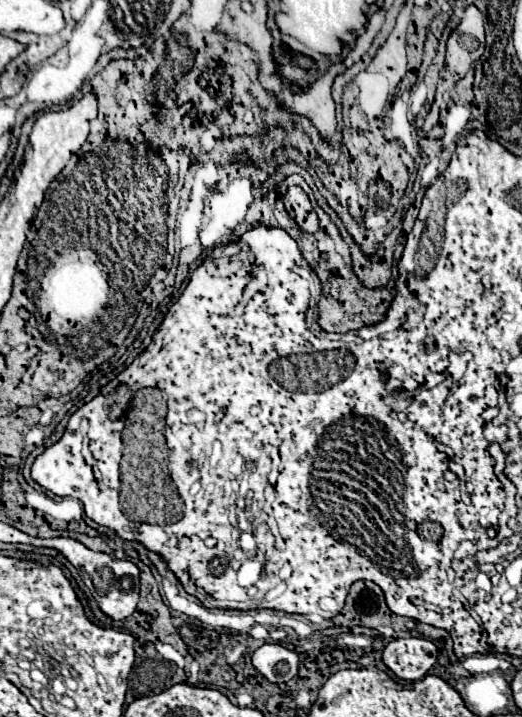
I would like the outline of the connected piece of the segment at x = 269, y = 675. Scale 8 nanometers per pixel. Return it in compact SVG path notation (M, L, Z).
M265 643L253 653L253 667L269 683L289 683L297 675L299 657L279 643Z

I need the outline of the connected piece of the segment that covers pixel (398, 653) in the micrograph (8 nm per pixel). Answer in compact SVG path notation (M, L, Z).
M395 639L383 649L383 663L403 681L419 681L437 661L437 647L429 639Z

